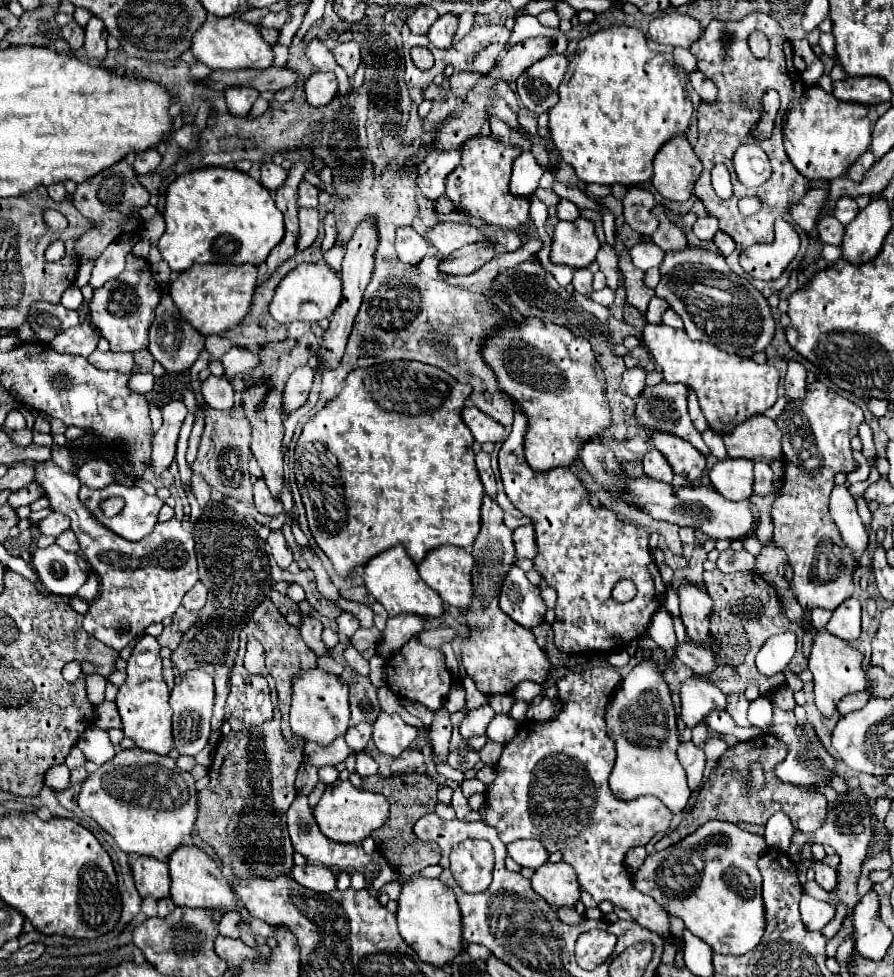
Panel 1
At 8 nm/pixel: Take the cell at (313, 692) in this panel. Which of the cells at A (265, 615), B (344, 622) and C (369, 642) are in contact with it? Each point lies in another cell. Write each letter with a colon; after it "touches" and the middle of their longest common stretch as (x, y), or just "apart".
A: touches (291, 697)
B: apart
C: apart

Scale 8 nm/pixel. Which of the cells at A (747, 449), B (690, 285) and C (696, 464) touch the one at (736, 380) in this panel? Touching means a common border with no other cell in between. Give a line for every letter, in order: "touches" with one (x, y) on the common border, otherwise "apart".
A: touches (742, 422)
B: touches (715, 344)
C: apart

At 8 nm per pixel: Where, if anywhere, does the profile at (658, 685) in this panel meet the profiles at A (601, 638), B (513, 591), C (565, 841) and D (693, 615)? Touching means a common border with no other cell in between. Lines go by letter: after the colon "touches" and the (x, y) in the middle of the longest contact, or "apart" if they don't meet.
A: apart
B: apart
C: touches (616, 758)
D: apart

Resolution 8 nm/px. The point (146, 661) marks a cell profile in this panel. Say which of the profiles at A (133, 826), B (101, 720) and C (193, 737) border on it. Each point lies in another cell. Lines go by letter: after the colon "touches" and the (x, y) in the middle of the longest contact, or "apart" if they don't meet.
A: touches (152, 751)
B: touches (119, 714)
C: touches (171, 720)

